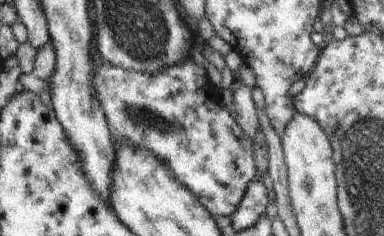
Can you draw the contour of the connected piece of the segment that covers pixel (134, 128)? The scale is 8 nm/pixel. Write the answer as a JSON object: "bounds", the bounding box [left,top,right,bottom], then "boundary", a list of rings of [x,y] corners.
{"bounds":[93,58,257,217],"boundary":[[[188,58],[159,73],[139,73],[110,63],[94,64],[93,85],[104,111],[114,145],[118,142],[151,150],[175,174],[180,184],[194,193],[212,216],[231,217],[244,198],[247,186],[257,178],[252,141],[221,102],[221,94],[208,79],[206,69]]]}

